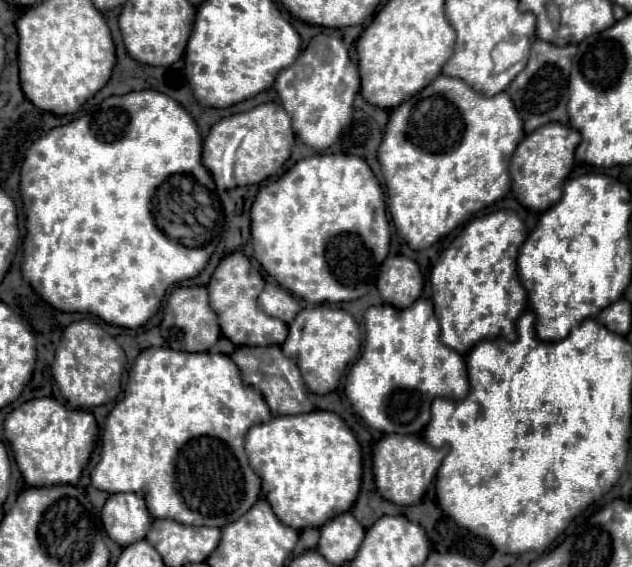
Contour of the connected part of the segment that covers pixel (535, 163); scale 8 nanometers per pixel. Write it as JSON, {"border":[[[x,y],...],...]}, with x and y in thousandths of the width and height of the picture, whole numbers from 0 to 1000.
{"border":[[[884,215],[853,222],[850,229],[828,243],[828,250],[812,268],[805,303],[812,317],[809,335],[831,367],[843,374],[862,374],[869,363],[881,356],[881,349],[888,349],[888,332],[907,296],[907,275],[916,250],[919,236],[913,236],[913,229],[907,229],[903,222]]]}

